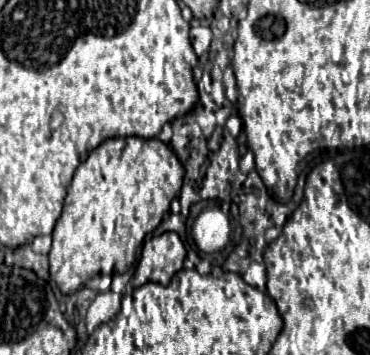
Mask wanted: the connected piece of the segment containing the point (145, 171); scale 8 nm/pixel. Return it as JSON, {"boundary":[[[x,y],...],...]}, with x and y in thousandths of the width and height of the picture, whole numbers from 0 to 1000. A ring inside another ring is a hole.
{"boundary":[[[308,386],[286,392],[265,408],[232,454],[222,454],[200,487],[200,504],[184,527],[184,549],[173,566],[173,594],[141,656],[141,701],[135,701],[135,775],[157,797],[168,825],[200,825],[216,814],[243,780],[270,772],[303,775],[338,769],[368,730],[368,707],[386,687],[400,656],[411,656],[449,594],[459,594],[459,572],[486,549],[497,504],[497,470],[459,408],[432,392],[389,392],[389,386]]]}

